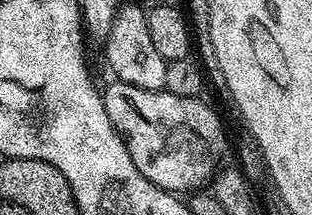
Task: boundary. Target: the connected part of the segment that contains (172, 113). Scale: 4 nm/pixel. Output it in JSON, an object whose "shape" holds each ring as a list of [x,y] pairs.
{"shape":[[[117,80],[111,81],[111,83],[112,84],[108,88],[105,87],[105,90],[103,91],[105,111],[118,134],[121,135],[122,139],[124,139],[129,155],[132,156],[132,162],[135,164],[136,168],[139,169],[140,174],[146,179],[151,180],[151,182],[156,184],[158,187],[162,187],[170,193],[186,194],[201,189],[203,187],[201,185],[204,183],[207,185],[209,180],[213,177],[213,174],[217,171],[220,164],[218,163],[218,160],[226,148],[224,128],[222,126],[222,120],[218,116],[217,112],[212,107],[208,106],[201,97],[176,96],[174,93],[166,92],[165,89],[150,90],[136,88],[135,85],[130,85],[127,82],[119,82]]]}

